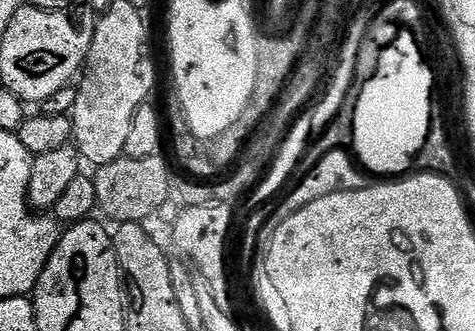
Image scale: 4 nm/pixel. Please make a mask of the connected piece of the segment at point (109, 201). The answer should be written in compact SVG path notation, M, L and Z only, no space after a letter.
M158 156L147 160L131 160L127 157L116 158L111 164L96 167L92 175L97 197L97 210L105 213L113 224L122 222L144 223L160 211L164 202L170 201L169 166L164 157Z

